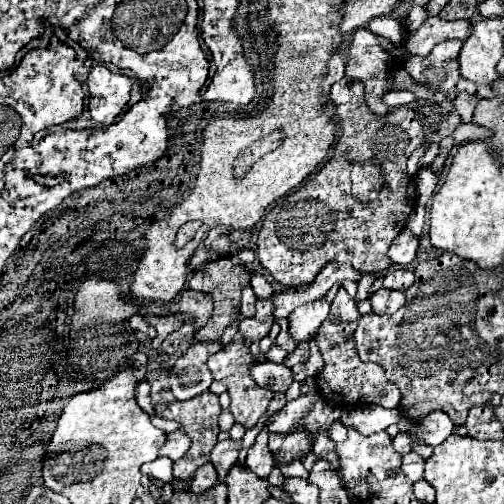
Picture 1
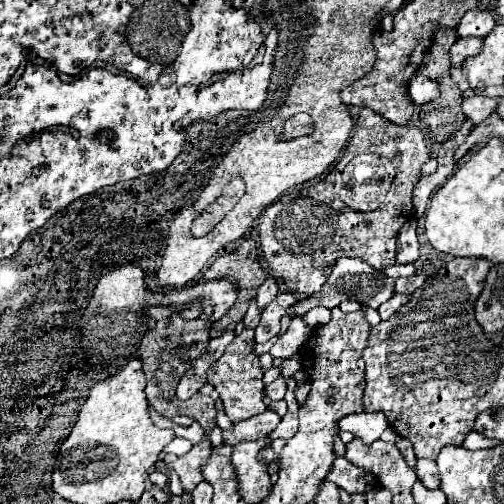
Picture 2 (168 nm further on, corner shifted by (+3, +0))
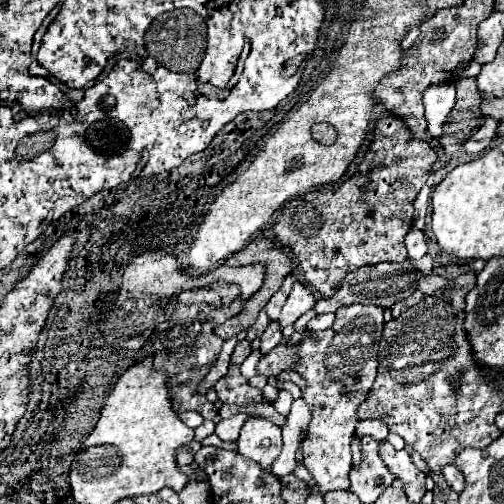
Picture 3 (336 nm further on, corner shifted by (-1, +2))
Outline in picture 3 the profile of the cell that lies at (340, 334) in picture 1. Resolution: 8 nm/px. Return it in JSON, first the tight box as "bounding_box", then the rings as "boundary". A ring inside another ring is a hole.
{"bounding_box":[257,304,383,494],"boundary":[[[365,304],[343,306],[337,310],[337,318],[329,330],[307,330],[297,344],[291,344],[291,338],[283,338],[257,364],[257,374],[267,378],[283,370],[293,370],[307,382],[303,400],[311,408],[311,422],[301,448],[303,462],[313,474],[319,494],[349,488],[351,440],[357,424],[357,408],[367,398],[377,376],[377,348],[383,326],[383,308]]]}

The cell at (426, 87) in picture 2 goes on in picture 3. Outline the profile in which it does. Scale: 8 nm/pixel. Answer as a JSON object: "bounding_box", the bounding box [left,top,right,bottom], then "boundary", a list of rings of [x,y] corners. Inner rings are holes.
{"bounding_box":[423,82,455,138],"boundary":[[[445,82],[439,86],[429,86],[423,94],[425,104],[425,118],[429,122],[429,134],[433,138],[443,136],[443,124],[455,104],[455,84]]]}

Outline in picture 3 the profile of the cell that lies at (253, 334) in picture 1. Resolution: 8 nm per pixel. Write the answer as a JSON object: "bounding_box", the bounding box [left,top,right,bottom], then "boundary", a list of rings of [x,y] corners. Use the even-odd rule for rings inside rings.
{"bounding_box":[279,282,317,328],"boundary":[[[295,282],[295,286],[281,310],[281,316],[279,316],[281,328],[295,324],[295,320],[299,316],[303,316],[305,312],[309,312],[311,308],[315,308],[315,304],[317,304],[317,296],[309,288],[305,288],[301,282]]]}

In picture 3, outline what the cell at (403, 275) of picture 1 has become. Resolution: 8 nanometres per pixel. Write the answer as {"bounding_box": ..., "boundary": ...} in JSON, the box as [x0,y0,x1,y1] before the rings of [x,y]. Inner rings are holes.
{"bounding_box":[419,274,449,294],"boundary":[[[429,274],[419,282],[419,290],[423,294],[435,294],[437,290],[445,290],[449,286],[449,282],[437,274]]]}

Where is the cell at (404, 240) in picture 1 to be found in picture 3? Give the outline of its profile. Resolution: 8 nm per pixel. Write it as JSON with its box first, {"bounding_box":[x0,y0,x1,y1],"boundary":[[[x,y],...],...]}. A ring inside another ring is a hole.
{"bounding_box":[405,226,427,260],"boundary":[[[415,226],[409,230],[407,238],[405,238],[405,246],[409,250],[409,258],[411,260],[419,260],[427,254],[427,240],[425,234],[421,230],[417,230]]]}

